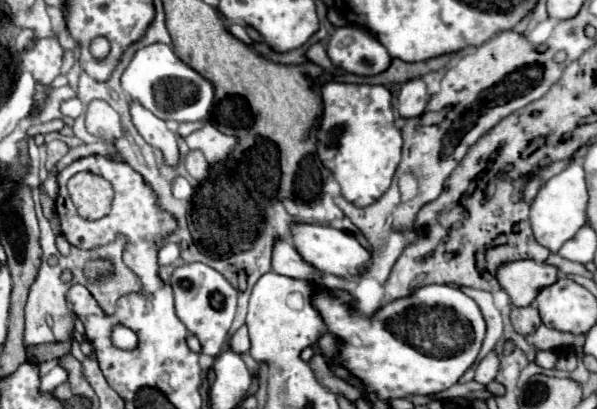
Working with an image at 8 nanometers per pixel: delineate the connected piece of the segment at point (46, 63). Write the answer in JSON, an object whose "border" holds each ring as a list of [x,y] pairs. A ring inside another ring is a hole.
{"border":[[[36,38],[30,50],[24,50],[24,68],[42,84],[50,84],[62,66],[62,48],[56,38]]]}

